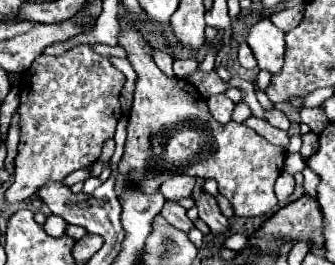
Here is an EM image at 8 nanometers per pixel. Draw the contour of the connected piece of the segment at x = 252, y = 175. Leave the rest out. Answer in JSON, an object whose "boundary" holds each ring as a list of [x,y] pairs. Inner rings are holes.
{"boundary":[[[121,19],[119,23],[123,29],[123,33],[119,37],[119,45],[123,45],[127,49],[129,61],[135,67],[139,79],[137,79],[135,99],[133,99],[129,125],[127,125],[125,153],[123,153],[121,161],[117,163],[115,195],[121,197],[123,189],[129,185],[133,185],[135,189],[139,189],[143,193],[157,193],[159,187],[167,179],[171,179],[175,175],[191,175],[191,177],[199,177],[199,179],[215,179],[219,185],[219,193],[231,201],[235,213],[241,217],[257,217],[257,215],[265,215],[267,211],[271,211],[277,205],[273,185],[275,185],[277,175],[283,171],[283,163],[285,163],[283,149],[269,143],[267,139],[263,139],[251,127],[247,127],[243,123],[229,121],[227,125],[221,125],[219,121],[213,121],[207,101],[197,91],[197,87],[189,81],[181,81],[177,77],[173,77],[173,79],[167,77],[153,63],[153,59],[149,55],[151,45],[133,29],[133,25],[129,21]]]}

